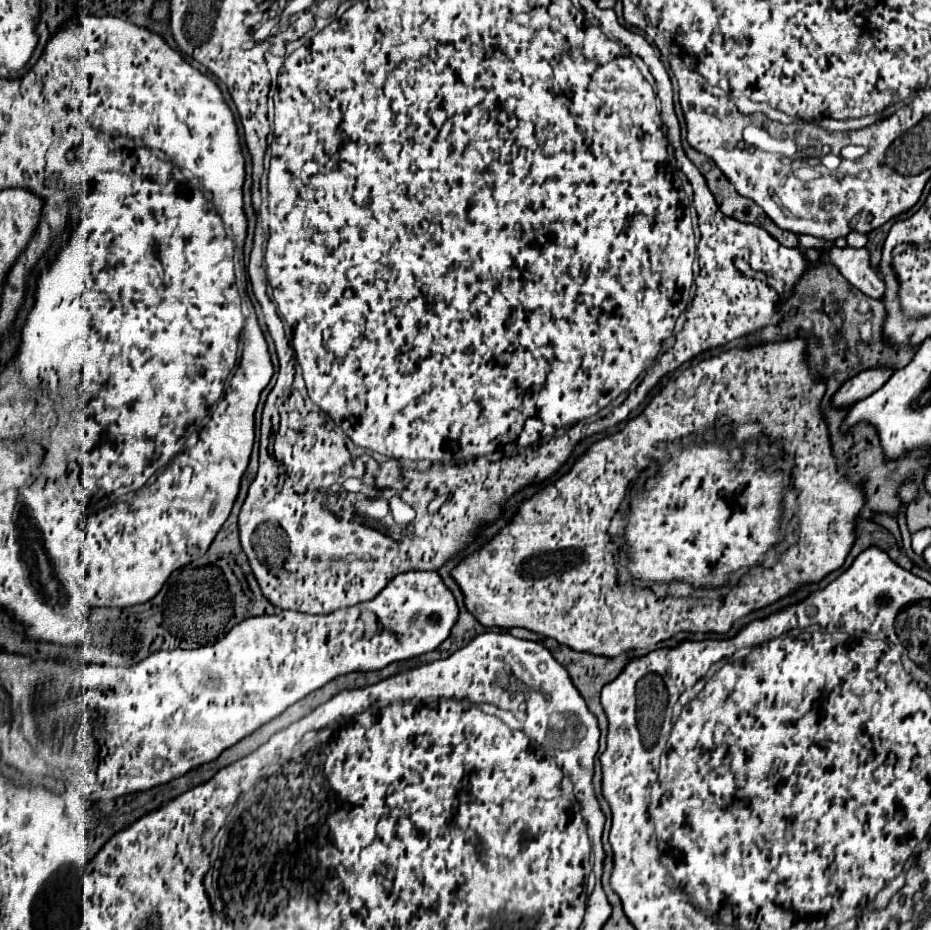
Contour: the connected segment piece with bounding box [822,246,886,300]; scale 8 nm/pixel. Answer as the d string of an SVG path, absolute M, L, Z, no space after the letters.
M832 248L830 252L822 252L824 260L830 260L836 264L836 268L842 272L842 276L852 284L858 286L866 296L880 300L886 292L884 282L878 278L878 274L870 266L870 252L866 248Z

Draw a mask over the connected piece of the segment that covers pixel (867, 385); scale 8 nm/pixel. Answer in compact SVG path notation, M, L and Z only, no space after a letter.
M870 368L860 372L858 376L850 378L834 396L834 406L846 406L854 404L870 394L874 394L878 388L882 388L888 378L892 376L890 368Z

